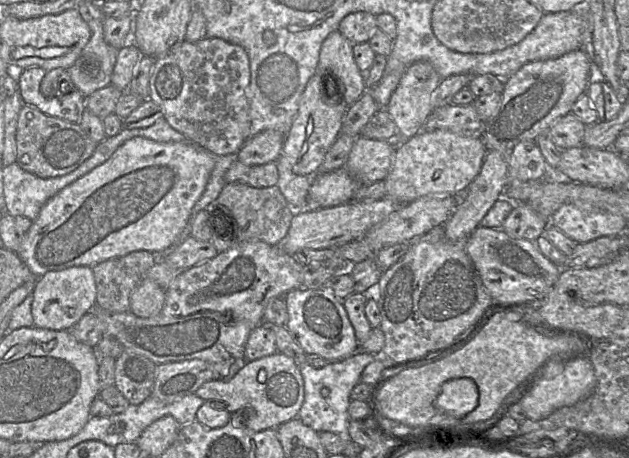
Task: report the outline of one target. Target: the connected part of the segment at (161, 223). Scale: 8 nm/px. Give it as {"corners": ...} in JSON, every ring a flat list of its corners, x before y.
{"corners":[[140,136,131,138,117,148,106,162,64,187,43,205,38,217,25,234,16,254,37,278,49,271,60,271,74,266,93,267,103,261,119,259,136,251,147,251,155,255,163,254,178,241,179,236,187,225,194,205,206,188,214,166,215,156,189,140,160,143]]}

